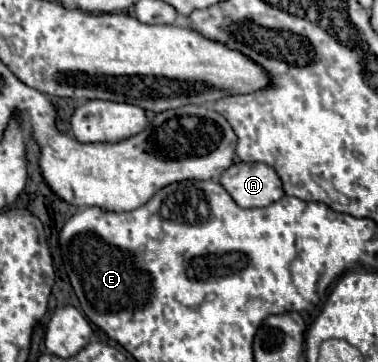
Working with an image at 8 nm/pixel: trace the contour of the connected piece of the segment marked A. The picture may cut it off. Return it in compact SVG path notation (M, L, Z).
M235 162L223 172L221 184L243 208L263 208L285 194L277 172L263 162Z

